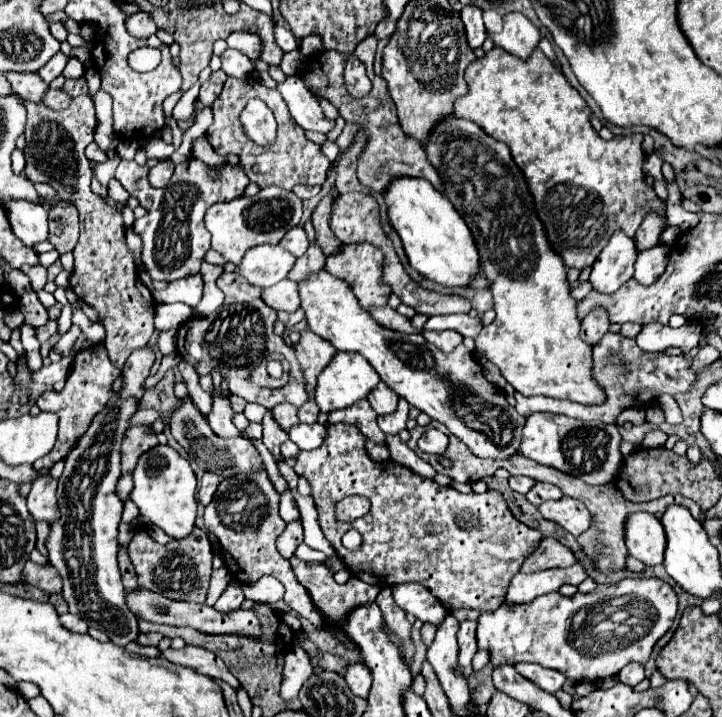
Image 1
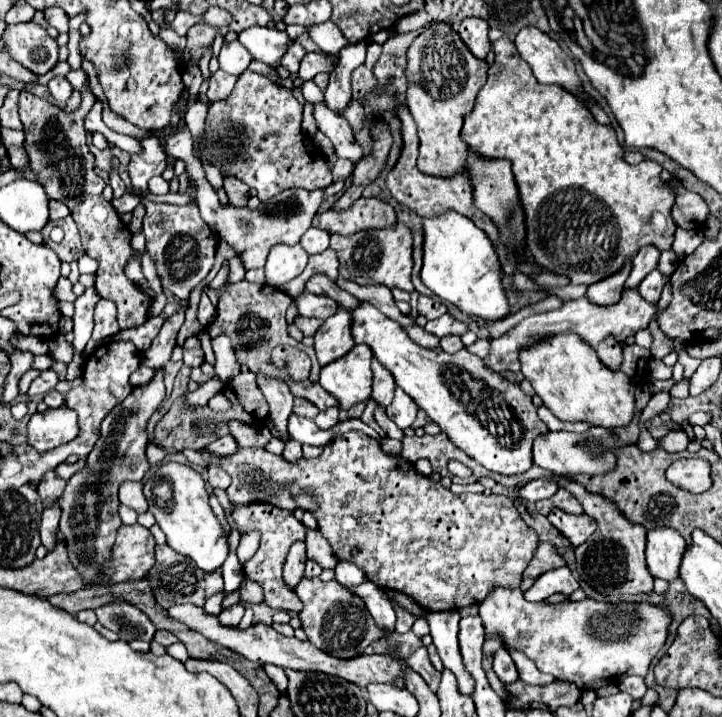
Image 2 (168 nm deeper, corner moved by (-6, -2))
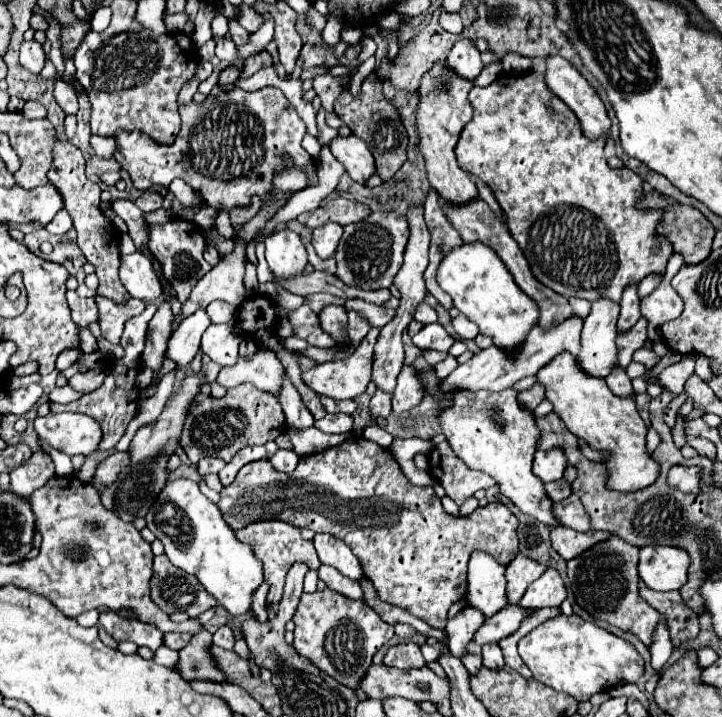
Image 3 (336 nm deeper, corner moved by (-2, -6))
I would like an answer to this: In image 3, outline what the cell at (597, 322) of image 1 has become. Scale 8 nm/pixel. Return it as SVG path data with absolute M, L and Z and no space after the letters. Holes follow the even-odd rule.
M618 368L618 372L612 372L608 378L606 378L606 384L610 386L610 390L616 394L616 396L634 396L634 388L632 388L632 382L630 378L626 376L626 372L622 372L622 368Z

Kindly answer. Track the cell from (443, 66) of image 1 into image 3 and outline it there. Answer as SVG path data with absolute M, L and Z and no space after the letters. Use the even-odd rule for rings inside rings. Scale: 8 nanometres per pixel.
M438 62L420 84L420 104L418 104L418 132L420 132L420 152L426 158L426 170L430 184L438 190L438 194L448 204L468 204L470 200L478 200L478 190L470 180L470 174L464 172L456 162L456 142L460 138L462 128L472 118L472 106L468 100L468 92L474 84L468 80L460 80L454 76L444 62Z

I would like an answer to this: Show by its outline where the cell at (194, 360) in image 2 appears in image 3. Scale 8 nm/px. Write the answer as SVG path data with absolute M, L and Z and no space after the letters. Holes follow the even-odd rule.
M198 310L182 320L182 324L172 332L164 358L172 360L176 366L186 366L192 362L200 350L200 338L210 326L210 320L204 310Z

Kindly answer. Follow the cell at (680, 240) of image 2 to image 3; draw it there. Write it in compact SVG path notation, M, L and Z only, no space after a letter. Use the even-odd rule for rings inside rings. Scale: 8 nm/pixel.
M672 254L666 266L664 282L640 302L642 316L648 320L648 340L658 356L670 352L668 344L660 334L660 326L670 320L676 320L684 310L683 300L671 286L671 280L680 268L682 268L682 256Z

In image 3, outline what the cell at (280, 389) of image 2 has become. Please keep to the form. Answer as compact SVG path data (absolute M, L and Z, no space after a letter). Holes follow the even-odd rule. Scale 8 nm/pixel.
M256 350L252 356L238 356L238 362L234 366L222 368L218 374L218 380L222 386L232 388L234 386L234 376L238 376L238 384L250 382L256 388L270 392L278 396L282 376L286 374L284 366L276 358L272 350Z

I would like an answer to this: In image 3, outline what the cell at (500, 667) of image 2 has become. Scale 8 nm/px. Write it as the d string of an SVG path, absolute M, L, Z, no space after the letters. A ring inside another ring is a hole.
M484 644L482 658L484 658L484 666L488 666L488 668L502 668L504 666L504 656L502 656L502 650L498 644Z

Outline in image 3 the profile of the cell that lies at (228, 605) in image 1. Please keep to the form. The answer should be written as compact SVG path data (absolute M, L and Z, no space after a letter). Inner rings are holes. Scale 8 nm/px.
M222 626L218 628L218 632L214 634L214 644L218 648L224 648L224 650L232 650L234 648L234 634L228 626Z

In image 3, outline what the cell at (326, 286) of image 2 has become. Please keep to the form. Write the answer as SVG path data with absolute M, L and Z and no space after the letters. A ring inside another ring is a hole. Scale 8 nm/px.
M348 300L346 310L362 312L362 316L366 316L372 322L372 326L378 326L378 328L384 328L384 324L390 322L396 314L394 310L386 310L382 306L374 306L374 304L368 304L368 302L362 302L362 300Z

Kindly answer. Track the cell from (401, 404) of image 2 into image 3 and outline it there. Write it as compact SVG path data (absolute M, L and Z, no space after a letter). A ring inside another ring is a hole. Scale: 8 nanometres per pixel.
M404 366L392 396L392 414L400 416L412 410L414 406L420 404L422 398L424 394L422 394L422 382L418 380L418 370L414 366Z

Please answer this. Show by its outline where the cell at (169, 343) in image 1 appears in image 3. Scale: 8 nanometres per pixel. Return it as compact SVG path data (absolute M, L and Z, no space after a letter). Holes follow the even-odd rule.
M238 322L232 324L212 324L202 336L202 352L210 356L220 366L230 366L238 360L238 346L244 340L244 332Z

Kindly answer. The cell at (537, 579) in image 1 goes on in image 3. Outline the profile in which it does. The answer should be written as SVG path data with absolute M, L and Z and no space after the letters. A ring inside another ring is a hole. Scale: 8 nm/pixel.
M546 568L546 572L530 584L526 590L526 596L522 596L520 606L522 608L546 608L546 606L560 606L566 600L566 586L560 578L560 574L554 568Z

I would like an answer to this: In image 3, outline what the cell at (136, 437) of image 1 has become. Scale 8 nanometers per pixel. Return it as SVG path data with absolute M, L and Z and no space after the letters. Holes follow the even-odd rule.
M240 384L236 388L230 388L224 398L212 398L212 396L198 396L194 408L190 408L190 416L184 424L182 434L182 448L192 460L192 464L198 464L204 456L216 456L224 462L230 462L238 450L244 446L254 444L266 444L268 434L284 424L284 412L278 404L278 398L270 392L262 392L254 388L252 384Z

